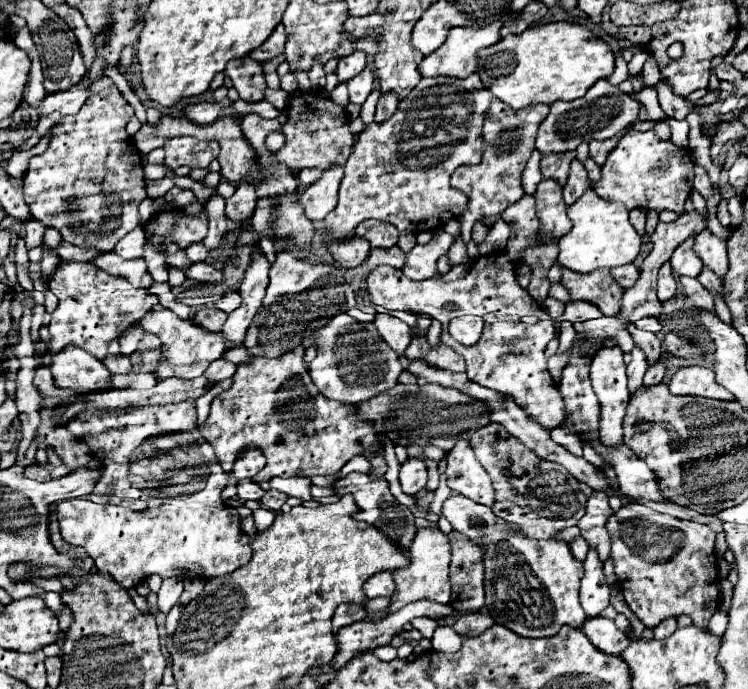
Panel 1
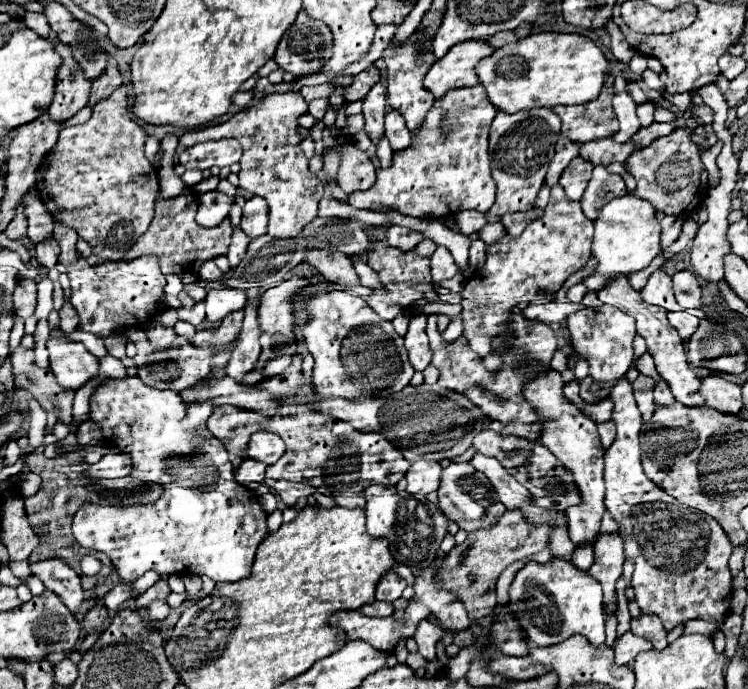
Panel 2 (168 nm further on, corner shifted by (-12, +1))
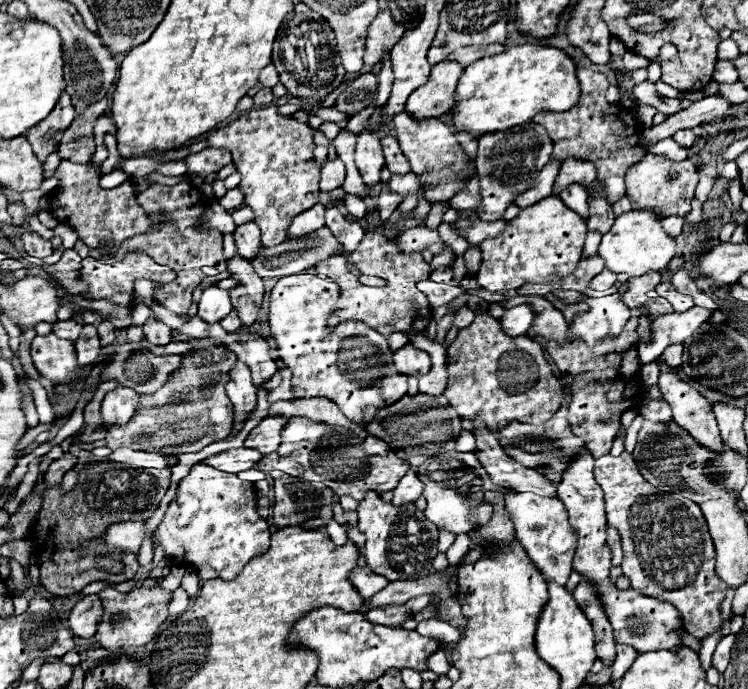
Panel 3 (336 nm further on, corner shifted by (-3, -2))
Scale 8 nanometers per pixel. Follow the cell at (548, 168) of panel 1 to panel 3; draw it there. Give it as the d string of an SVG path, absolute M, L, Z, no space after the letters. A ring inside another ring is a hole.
M571 184L569 188L565 188L559 198L563 200L565 206L569 206L571 210L575 210L583 220L587 220L587 188L581 184Z

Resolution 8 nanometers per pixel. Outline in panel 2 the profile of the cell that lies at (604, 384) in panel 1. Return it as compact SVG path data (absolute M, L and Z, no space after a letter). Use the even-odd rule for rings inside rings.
M626 377L616 379L610 389L610 399L614 401L612 421L616 423L616 439L606 449L604 461L604 479L606 479L606 509L616 519L620 527L620 535L624 539L624 555L634 563L632 587L636 591L636 603L642 613L656 613L666 631L672 631L676 625L688 619L704 619L704 621L720 621L730 611L732 597L732 575L728 569L728 557L732 553L732 543L724 529L706 513L694 511L686 505L680 505L674 497L666 495L660 487L656 487L642 471L640 463L640 427L642 417L634 399L632 383Z

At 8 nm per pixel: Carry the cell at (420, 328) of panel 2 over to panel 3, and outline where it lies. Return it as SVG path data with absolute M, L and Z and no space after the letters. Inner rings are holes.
M407 344L393 354L393 364L395 364L399 374L407 374L407 376L417 374L417 376L421 376L421 374L429 372L431 358L429 358L427 352L417 350L413 344Z

